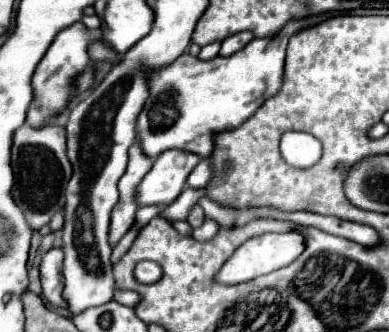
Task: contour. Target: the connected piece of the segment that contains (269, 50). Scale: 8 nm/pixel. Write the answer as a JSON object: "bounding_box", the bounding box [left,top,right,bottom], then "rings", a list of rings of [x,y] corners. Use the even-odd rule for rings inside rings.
{"bounding_box":[138,17,320,157],"rings":[[[314,17],[290,21],[278,35],[268,39],[252,39],[242,51],[230,57],[216,57],[210,61],[200,61],[190,53],[180,55],[170,67],[162,67],[162,71],[154,71],[154,79],[150,79],[150,99],[146,99],[146,107],[142,107],[142,115],[138,115],[138,133],[140,147],[146,155],[160,155],[166,149],[182,149],[196,153],[200,157],[210,157],[214,151],[214,137],[218,133],[240,127],[248,117],[256,113],[256,109],[270,97],[274,97],[284,81],[284,57],[286,45],[290,37],[306,27],[312,27],[320,21]]]}

